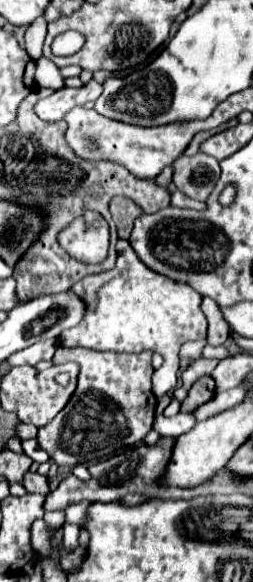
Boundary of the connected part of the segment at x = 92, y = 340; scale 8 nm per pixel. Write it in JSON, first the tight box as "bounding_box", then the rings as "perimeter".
{"bounding_box":[59,239,207,397],"perimeter":[[[119,239],[119,255],[117,263],[111,271],[103,271],[99,275],[89,275],[77,281],[71,291],[85,303],[85,313],[83,319],[79,321],[77,327],[67,329],[59,335],[59,343],[63,347],[89,347],[97,351],[125,351],[125,353],[139,353],[139,351],[155,351],[161,353],[165,363],[161,369],[153,373],[153,393],[157,397],[167,395],[175,389],[177,383],[177,371],[179,371],[179,349],[185,341],[195,341],[195,339],[205,339],[207,331],[207,321],[203,313],[197,313],[197,293],[189,285],[173,283],[167,277],[161,277],[159,273],[151,271],[145,267],[139,257],[135,255],[133,247],[129,241]]]}

